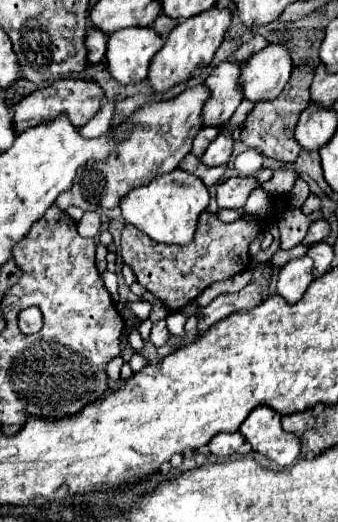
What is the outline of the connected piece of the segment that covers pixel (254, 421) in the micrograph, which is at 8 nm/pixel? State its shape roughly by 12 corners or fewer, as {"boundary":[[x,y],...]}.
{"boundary":[[260,405],[240,425],[254,451],[278,467],[300,455],[280,413]]}

